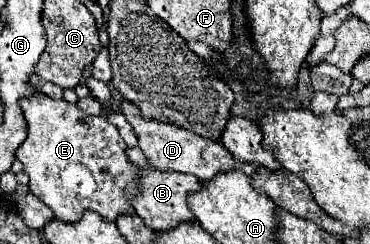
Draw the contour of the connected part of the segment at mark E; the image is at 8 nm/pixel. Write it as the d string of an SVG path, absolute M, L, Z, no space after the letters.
M39 91L29 99L21 99L21 107L27 121L27 139L19 147L17 159L31 179L31 193L51 207L57 219L77 223L85 211L95 211L105 221L135 215L125 193L137 189L141 169L129 161L127 145L115 125L109 125L101 115L91 117L77 105L65 99L55 101Z

